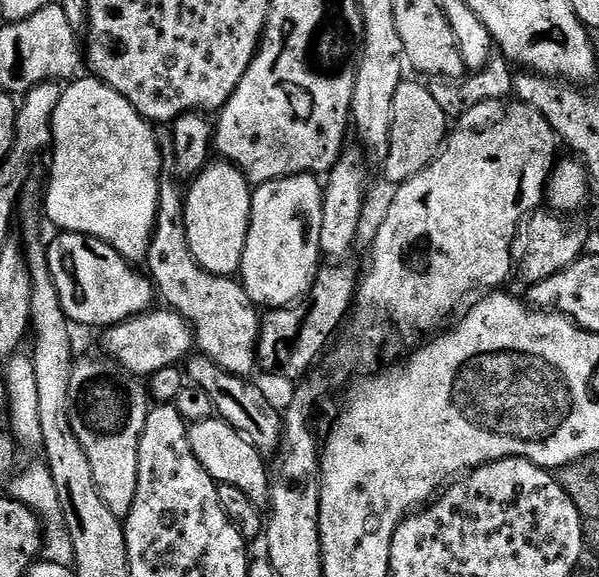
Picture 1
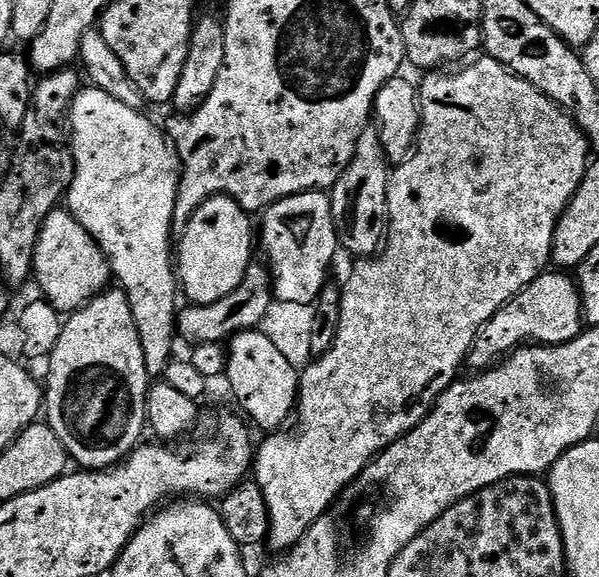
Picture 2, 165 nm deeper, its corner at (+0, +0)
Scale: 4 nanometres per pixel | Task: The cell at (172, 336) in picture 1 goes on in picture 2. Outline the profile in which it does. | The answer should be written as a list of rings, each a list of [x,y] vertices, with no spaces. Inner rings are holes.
[[[253,262],[248,265],[242,282],[226,298],[218,298],[213,304],[192,304],[181,307],[178,312],[178,332],[197,345],[204,343],[219,344],[227,342],[239,332],[250,332],[259,329],[260,323],[274,301],[272,291],[272,273],[263,263]]]

